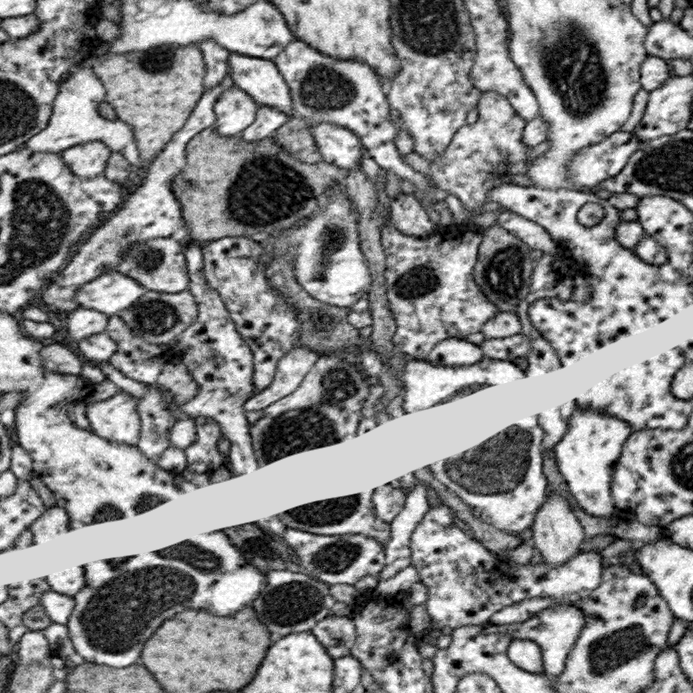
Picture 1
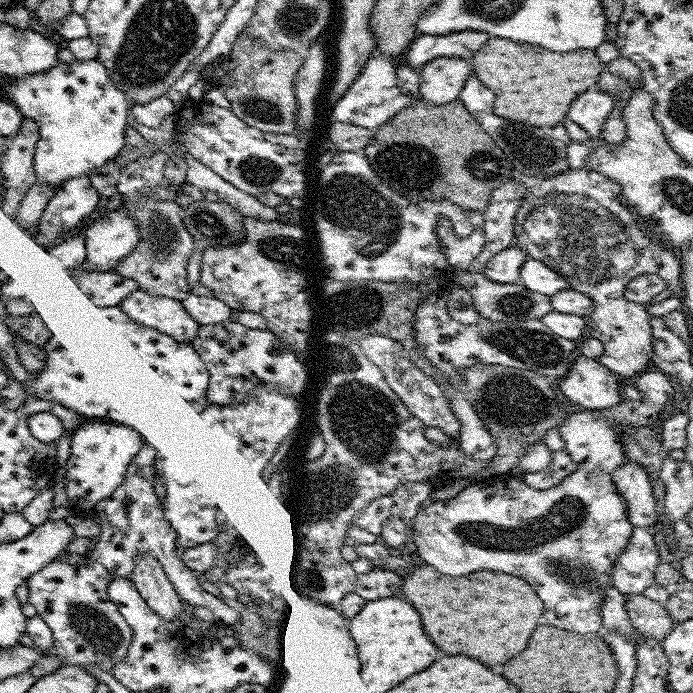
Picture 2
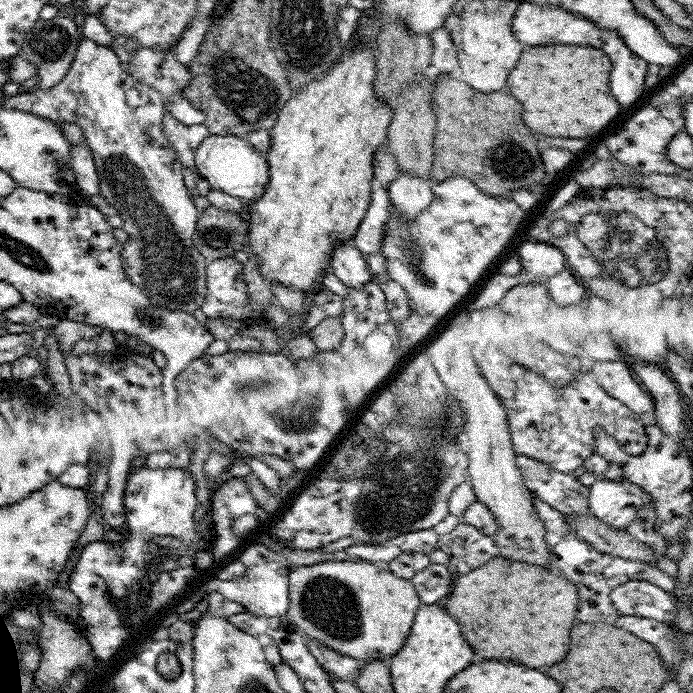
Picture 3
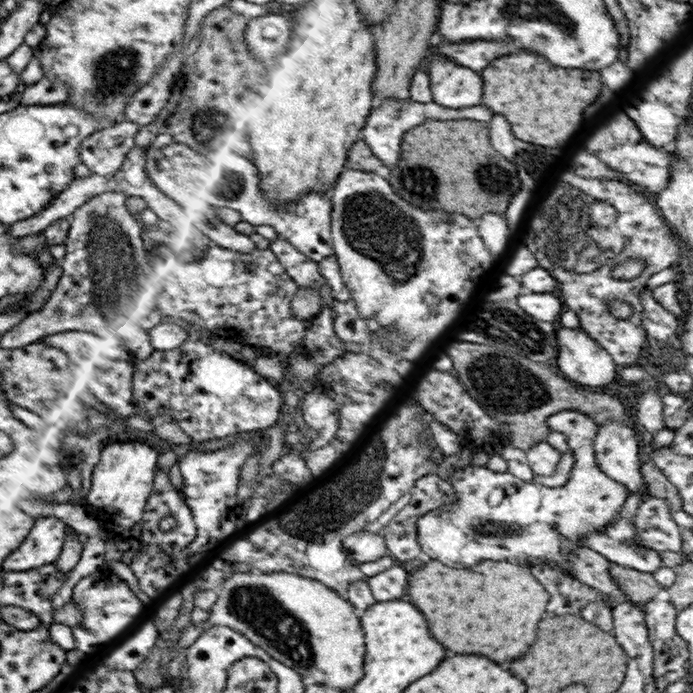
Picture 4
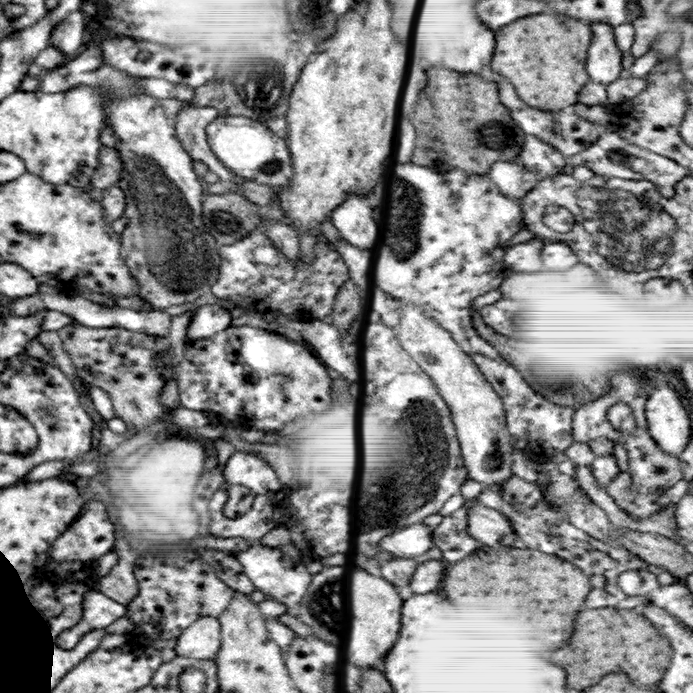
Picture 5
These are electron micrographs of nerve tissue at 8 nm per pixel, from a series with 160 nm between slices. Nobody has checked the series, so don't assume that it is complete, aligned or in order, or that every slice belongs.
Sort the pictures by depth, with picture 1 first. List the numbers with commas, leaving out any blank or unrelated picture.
1, 2, 4, 5, 3

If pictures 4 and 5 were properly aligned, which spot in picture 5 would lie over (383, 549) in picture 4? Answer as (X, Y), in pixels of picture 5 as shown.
(431, 543)

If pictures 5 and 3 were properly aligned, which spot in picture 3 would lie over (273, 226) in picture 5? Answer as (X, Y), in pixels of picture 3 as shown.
(260, 246)

